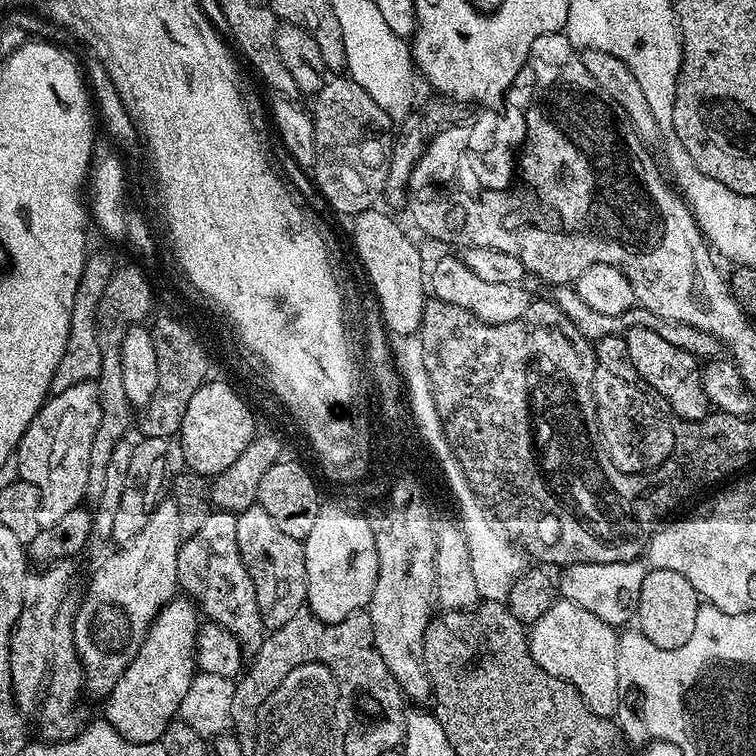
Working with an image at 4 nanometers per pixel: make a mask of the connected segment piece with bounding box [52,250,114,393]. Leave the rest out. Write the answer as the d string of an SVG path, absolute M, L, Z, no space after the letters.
M89 251L82 270L82 278L78 282L78 290L74 293L74 306L70 308L70 334L66 338L66 350L62 354L62 362L54 370L52 392L70 390L70 386L78 386L78 382L95 381L102 370L102 354L98 350L98 302L102 298L102 290L106 290L106 282L110 282L114 271L112 256L108 252Z

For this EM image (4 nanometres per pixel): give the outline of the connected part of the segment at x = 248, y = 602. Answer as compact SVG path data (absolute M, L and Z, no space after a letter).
M213 510L206 518L206 523L198 530L198 534L184 536L178 550L178 578L179 591L187 599L197 605L201 613L204 612L209 621L226 626L238 638L242 650L246 654L255 654L264 645L266 629L262 622L262 614L258 614L258 598L254 598L254 582L250 582L250 574L242 562L242 554L238 554L238 522L235 512Z

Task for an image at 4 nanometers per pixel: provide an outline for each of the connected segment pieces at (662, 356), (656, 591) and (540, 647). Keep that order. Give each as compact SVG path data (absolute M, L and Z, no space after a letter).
M646 328L629 329L623 337L622 348L634 370L638 370L641 378L666 398L670 410L678 419L701 420L708 416L710 403L703 386L702 364L695 355L666 342L660 334Z
M648 568L642 578L642 590L636 599L635 619L640 620L638 630L662 650L686 646L686 642L690 642L690 634L694 634L694 622L698 622L701 603L694 586L690 586L682 574L665 568Z
M563 598L552 603L550 610L546 610L528 632L528 649L534 662L538 662L546 674L554 674L574 686L591 712L609 718L615 717L618 710L619 645L620 638L613 625Z

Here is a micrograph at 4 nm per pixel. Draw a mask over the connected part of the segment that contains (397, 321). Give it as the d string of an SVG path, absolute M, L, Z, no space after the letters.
M410 235L404 240L404 248L408 248L408 252L388 252L388 248L384 248L384 252L354 254L358 263L364 267L365 274L368 275L368 284L372 287L369 289L382 310L384 326L396 338L419 333L426 299L426 264L424 268L419 244Z

